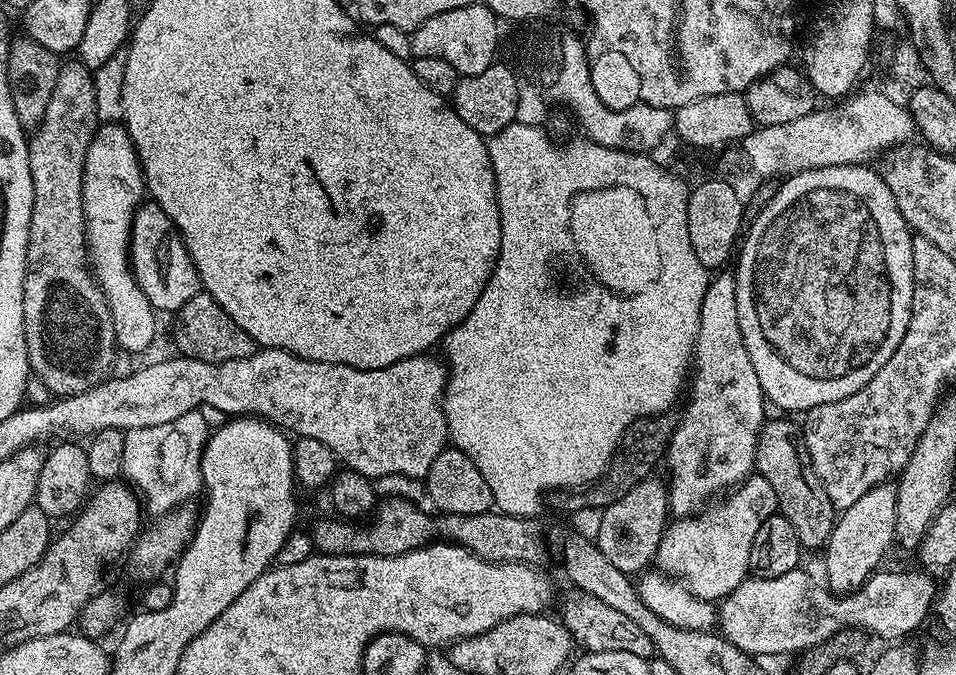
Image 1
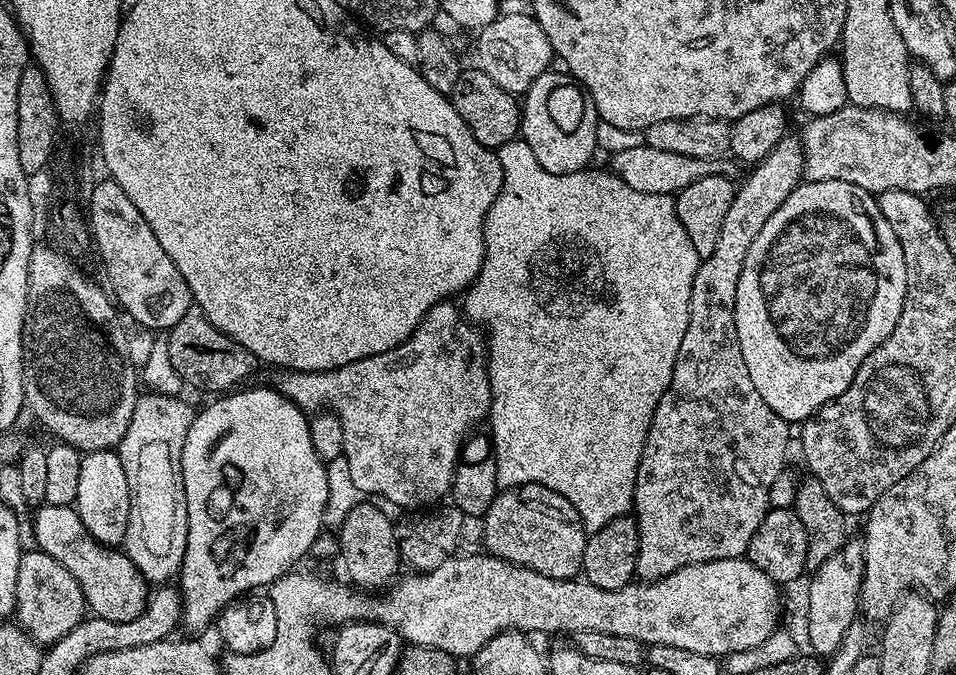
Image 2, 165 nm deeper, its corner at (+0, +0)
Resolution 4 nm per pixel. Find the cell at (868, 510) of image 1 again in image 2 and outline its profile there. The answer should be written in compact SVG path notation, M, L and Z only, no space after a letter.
M855 538L845 541L843 547L813 571L808 586L806 606L806 634L810 649L817 657L830 658L844 640L859 611L861 580L864 577L864 547Z

